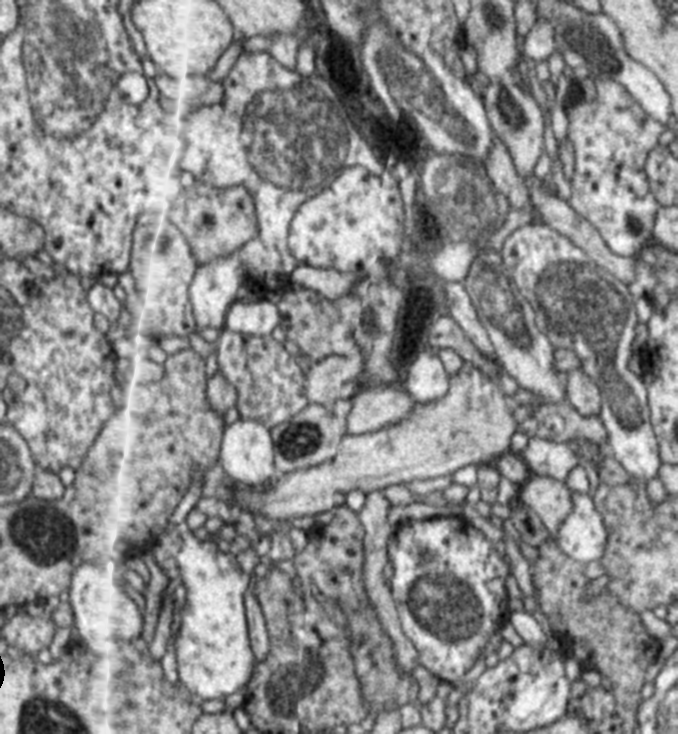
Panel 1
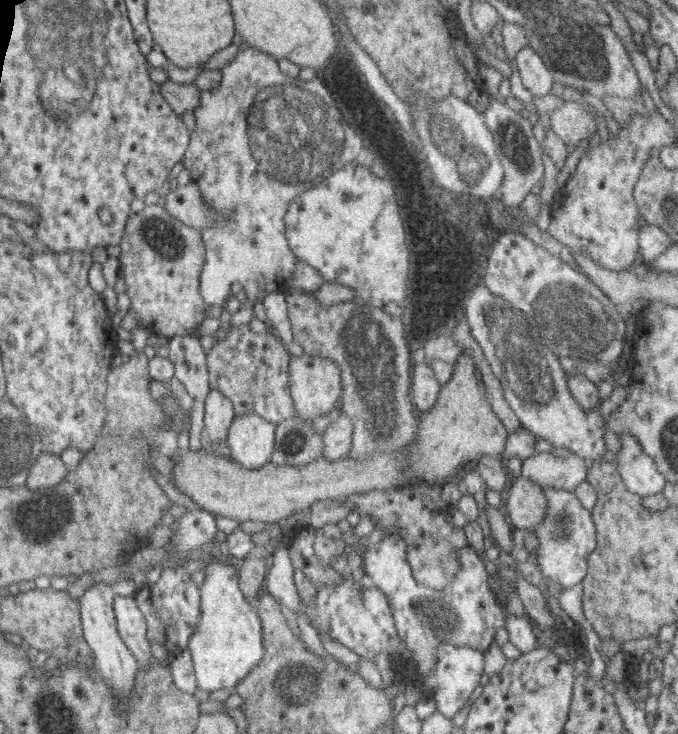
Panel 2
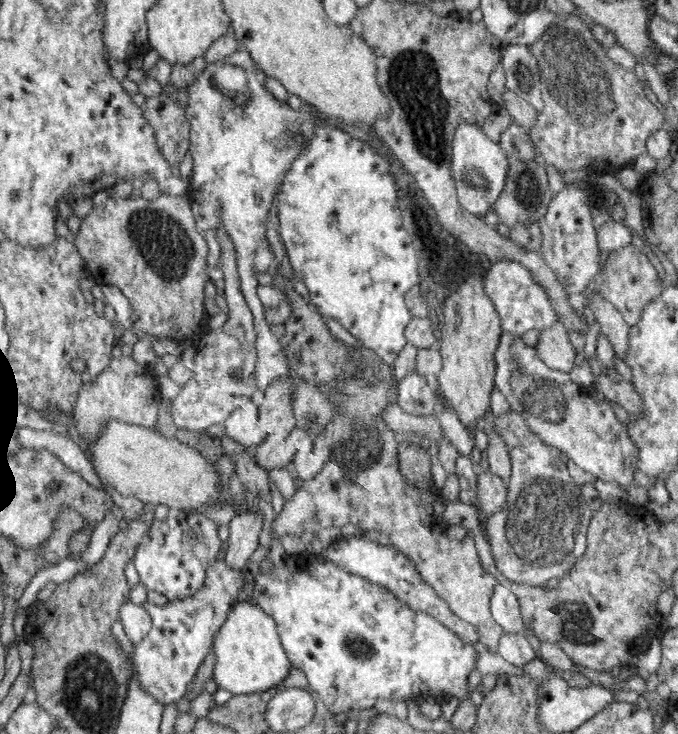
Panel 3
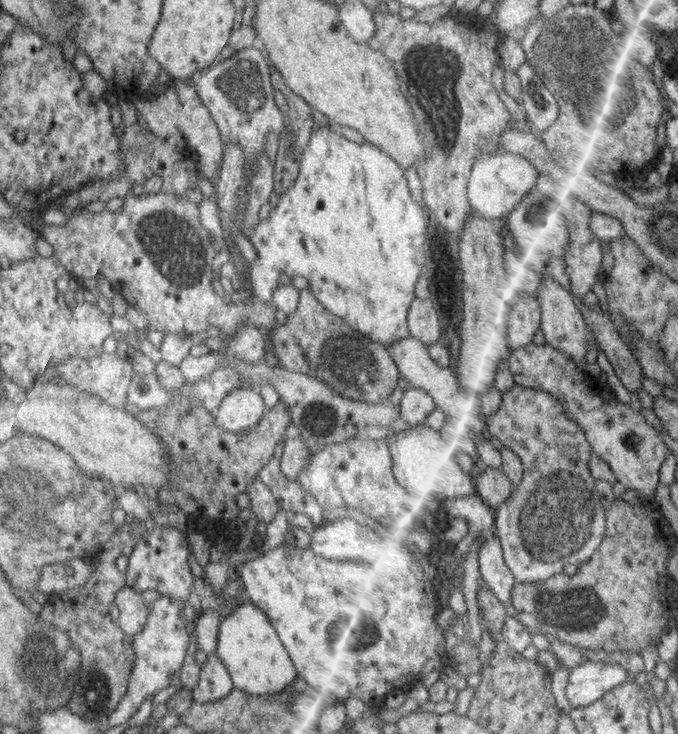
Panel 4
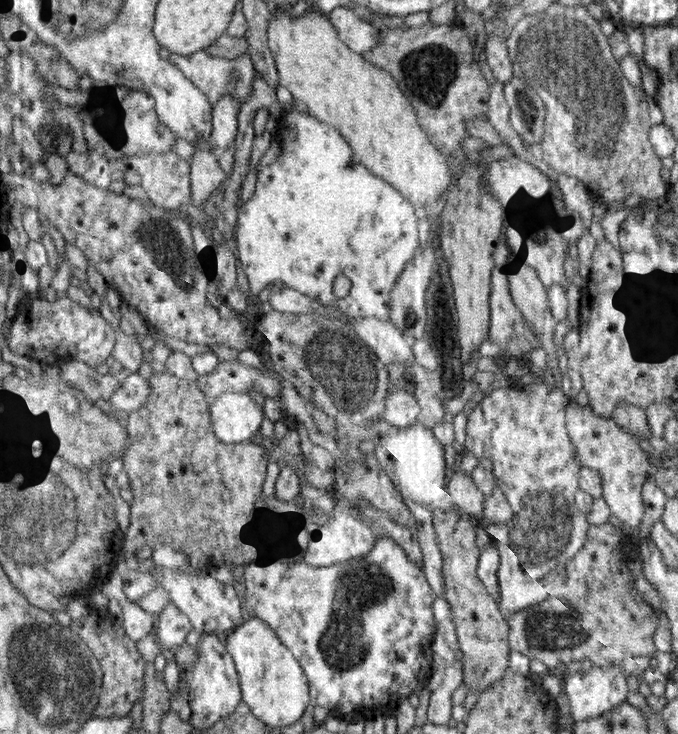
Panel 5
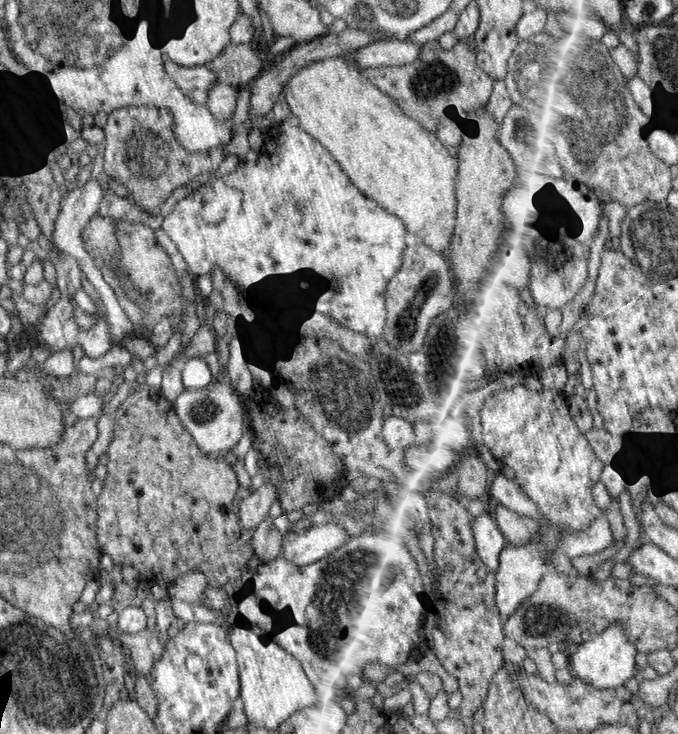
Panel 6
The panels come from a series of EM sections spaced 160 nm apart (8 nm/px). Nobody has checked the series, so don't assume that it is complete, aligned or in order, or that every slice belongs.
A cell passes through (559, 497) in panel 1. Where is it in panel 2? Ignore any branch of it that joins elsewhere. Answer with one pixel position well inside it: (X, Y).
(528, 504)

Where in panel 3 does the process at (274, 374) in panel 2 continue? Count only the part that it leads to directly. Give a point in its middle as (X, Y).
(222, 364)

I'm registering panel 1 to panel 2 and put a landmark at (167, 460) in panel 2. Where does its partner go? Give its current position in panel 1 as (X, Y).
(166, 463)

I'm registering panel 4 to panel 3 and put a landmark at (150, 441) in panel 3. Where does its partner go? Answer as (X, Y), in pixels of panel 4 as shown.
(146, 434)

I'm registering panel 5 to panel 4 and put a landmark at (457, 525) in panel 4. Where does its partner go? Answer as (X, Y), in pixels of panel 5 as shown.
(456, 543)

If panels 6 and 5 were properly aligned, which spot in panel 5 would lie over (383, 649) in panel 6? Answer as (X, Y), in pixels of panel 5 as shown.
(381, 665)

